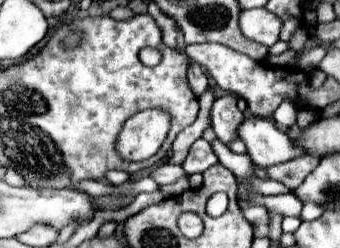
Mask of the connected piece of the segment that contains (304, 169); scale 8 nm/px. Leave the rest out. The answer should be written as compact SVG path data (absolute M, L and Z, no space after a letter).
M302 156L302 158L288 160L284 164L274 164L266 172L268 172L268 178L282 182L290 192L294 192L318 164L320 164L320 158Z

